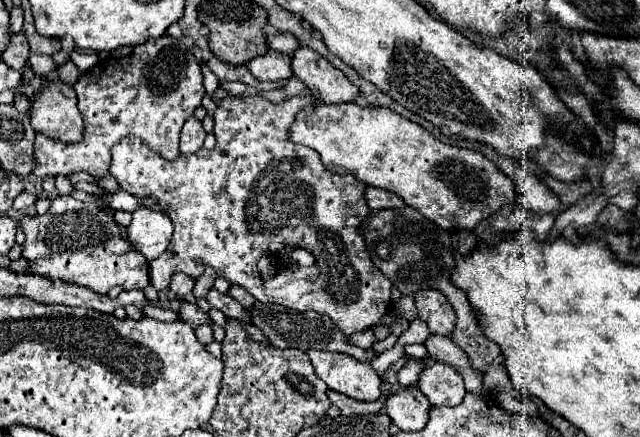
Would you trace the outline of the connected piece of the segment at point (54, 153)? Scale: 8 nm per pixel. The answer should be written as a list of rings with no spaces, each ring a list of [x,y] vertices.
[[[164,34],[160,38],[150,38],[140,46],[132,46],[128,56],[100,60],[86,70],[74,84],[78,110],[84,118],[82,140],[66,144],[48,138],[46,134],[36,134],[34,154],[38,166],[34,168],[34,174],[48,178],[84,170],[96,180],[102,180],[110,174],[112,146],[126,136],[140,138],[152,152],[164,156],[164,160],[176,160],[180,156],[180,130],[204,98],[202,68],[196,50],[192,38],[172,38]]]

